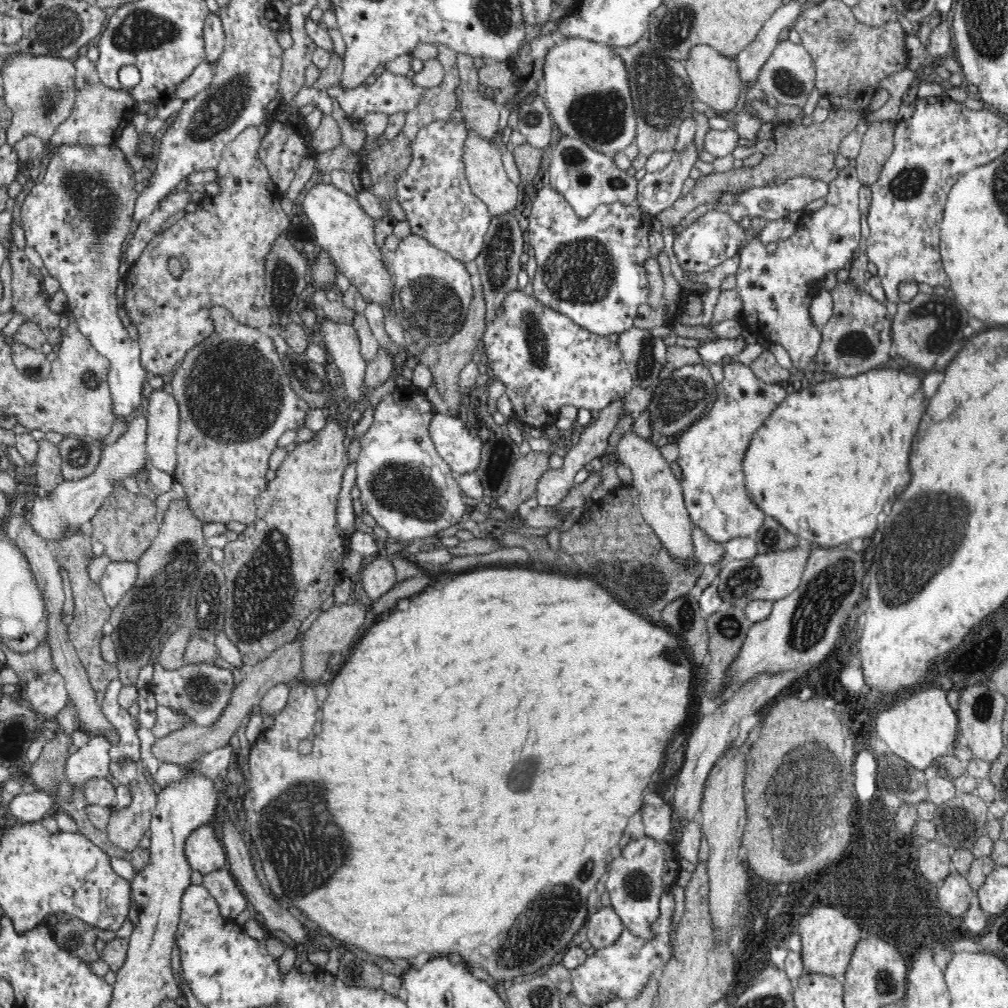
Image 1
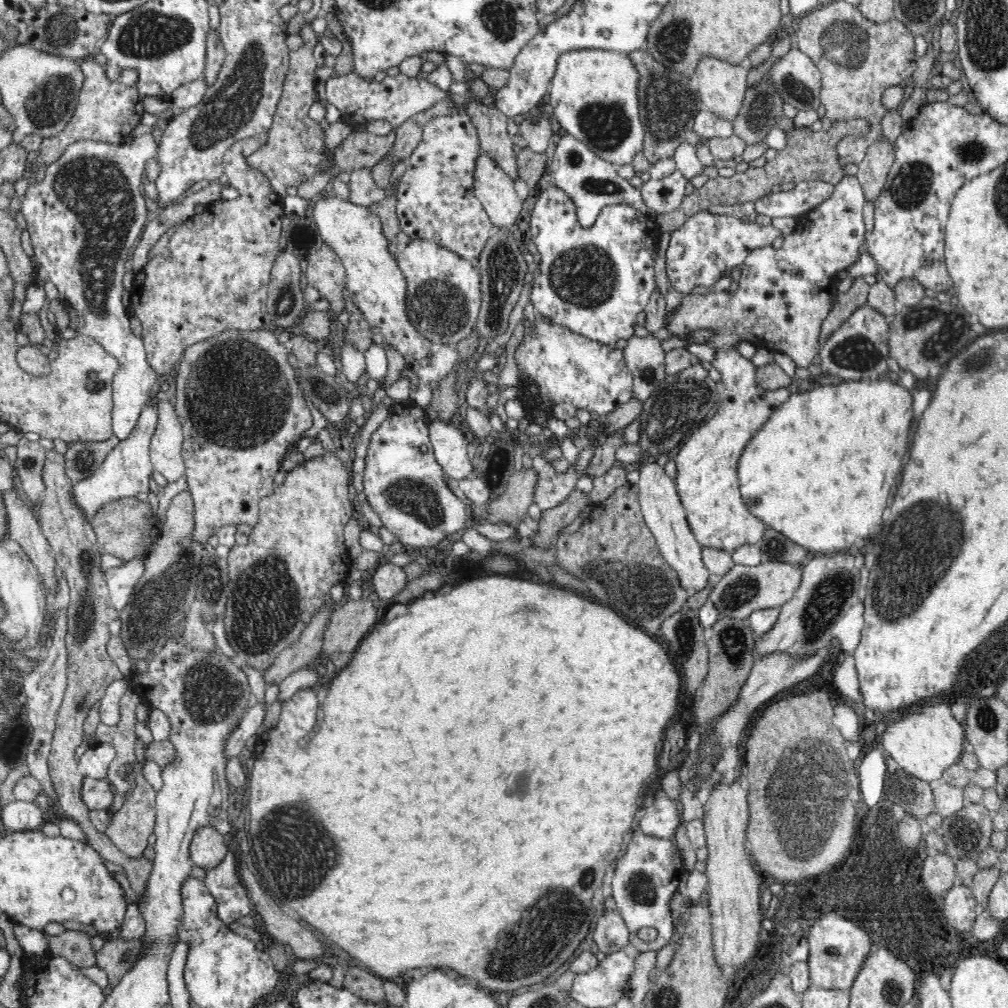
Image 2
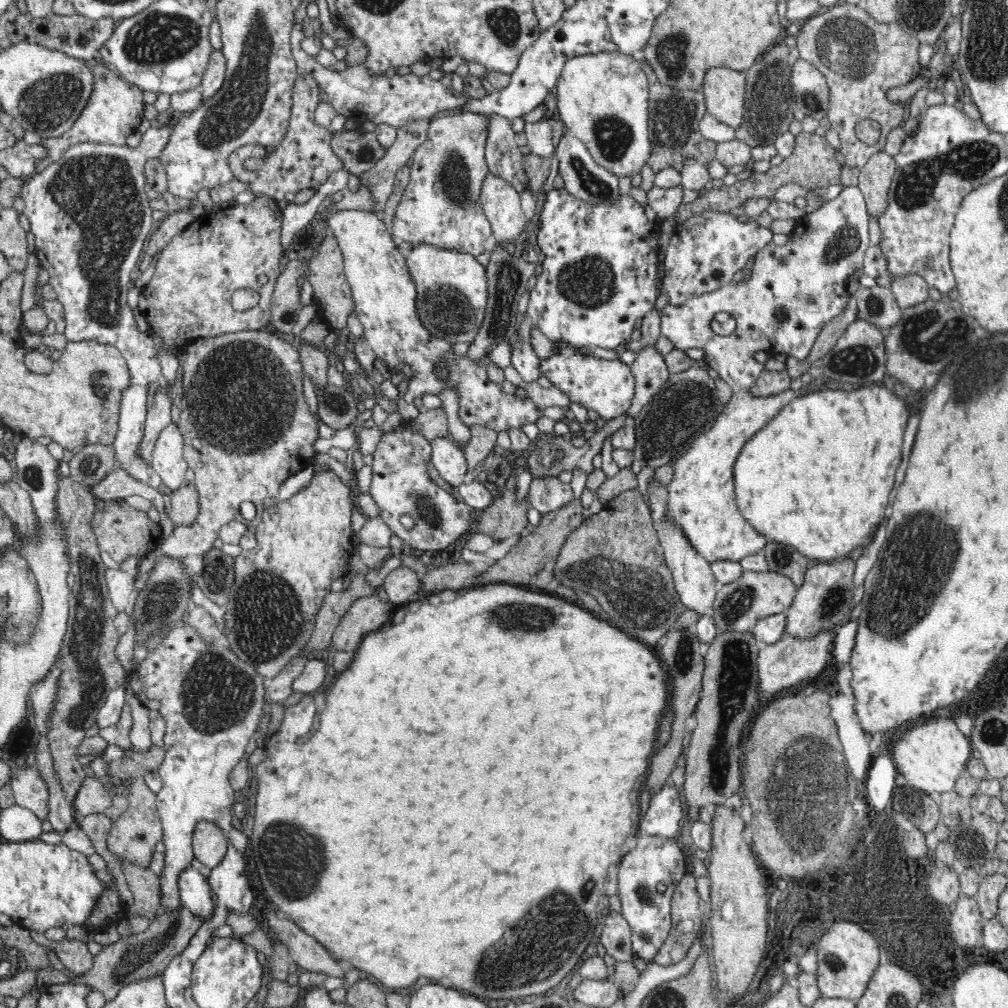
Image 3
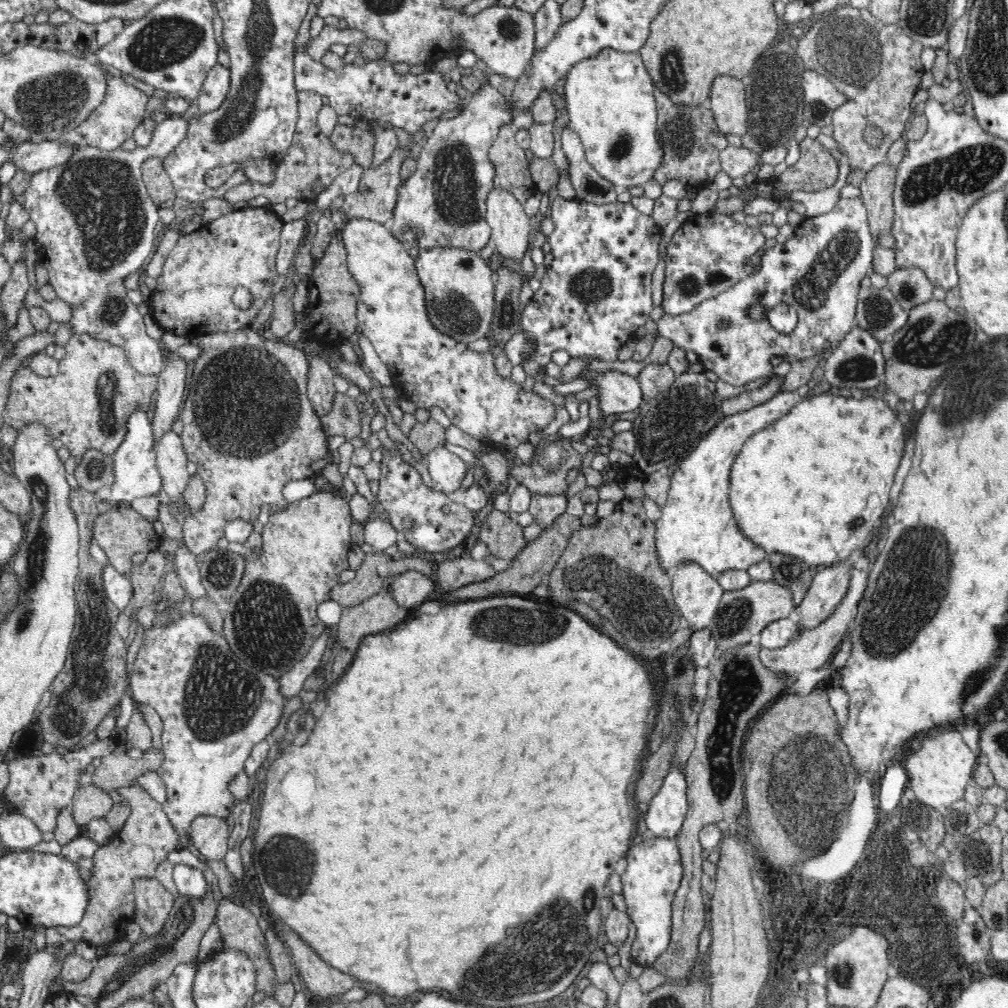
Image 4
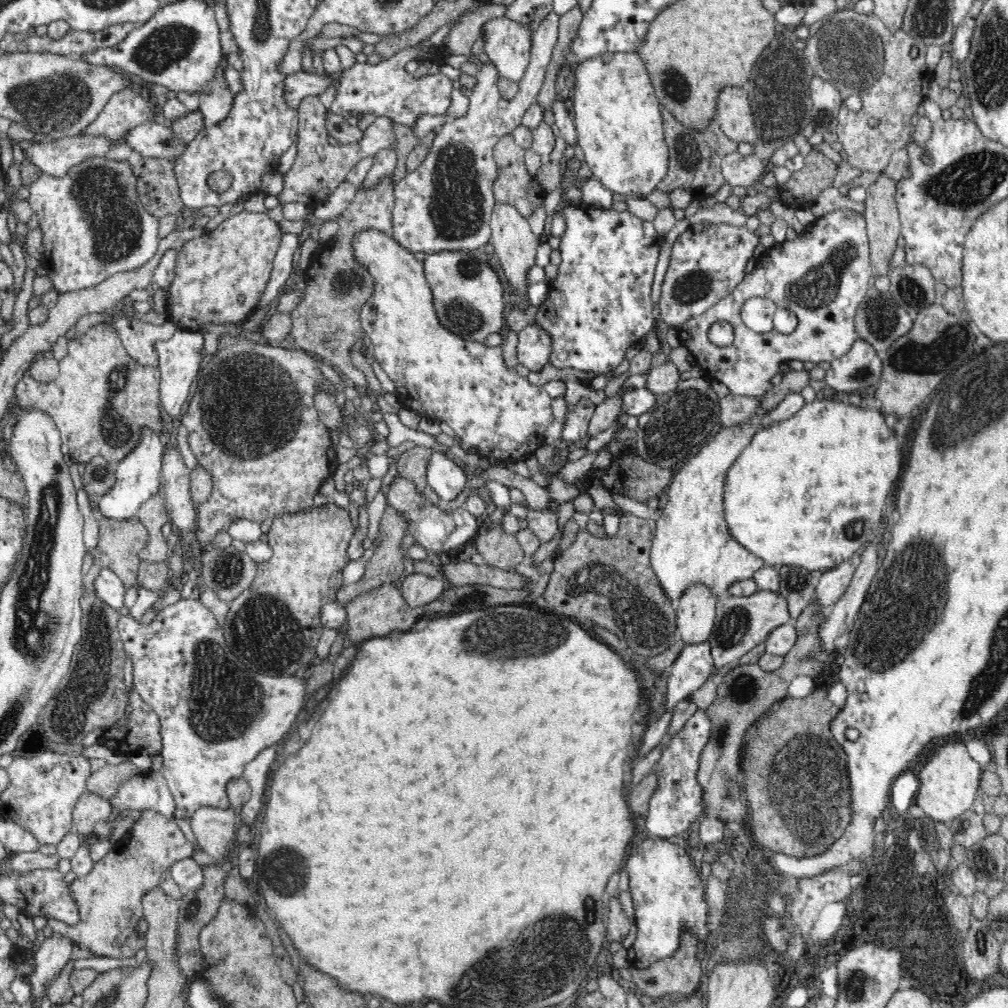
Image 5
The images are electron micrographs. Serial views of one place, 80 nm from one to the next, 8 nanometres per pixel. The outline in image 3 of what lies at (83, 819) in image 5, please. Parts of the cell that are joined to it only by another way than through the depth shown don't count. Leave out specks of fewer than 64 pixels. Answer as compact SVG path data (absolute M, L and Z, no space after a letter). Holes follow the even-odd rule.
M85 777L78 794L73 798L77 820L90 814L106 814L111 804L112 792L91 777Z

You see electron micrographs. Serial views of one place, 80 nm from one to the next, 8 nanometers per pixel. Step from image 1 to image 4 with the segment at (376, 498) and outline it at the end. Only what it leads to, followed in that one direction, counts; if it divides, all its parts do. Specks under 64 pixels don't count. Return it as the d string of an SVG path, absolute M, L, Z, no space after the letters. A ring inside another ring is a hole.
M390 452L384 454L382 460L382 476L380 476L380 492L378 498L388 512L387 520L399 532L408 538L408 542L422 552L445 552L461 542L472 533L475 513L452 501L448 495L440 492L430 492L431 489L422 482L416 468L406 464L402 456ZM444 506L450 512L444 512Z

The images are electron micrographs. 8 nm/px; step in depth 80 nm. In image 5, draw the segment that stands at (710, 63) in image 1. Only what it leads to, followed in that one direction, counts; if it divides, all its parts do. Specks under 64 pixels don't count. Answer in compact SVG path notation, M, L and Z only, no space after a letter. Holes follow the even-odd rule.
M724 86L718 92L715 119L728 139L753 146L758 142L750 99L743 87Z

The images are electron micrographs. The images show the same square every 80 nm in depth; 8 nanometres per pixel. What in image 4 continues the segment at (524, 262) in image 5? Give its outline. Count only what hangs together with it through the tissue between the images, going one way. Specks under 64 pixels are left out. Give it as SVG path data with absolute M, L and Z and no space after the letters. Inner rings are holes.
M492 184L486 194L485 217L498 252L514 264L521 264L530 246L530 221L521 202L512 191Z

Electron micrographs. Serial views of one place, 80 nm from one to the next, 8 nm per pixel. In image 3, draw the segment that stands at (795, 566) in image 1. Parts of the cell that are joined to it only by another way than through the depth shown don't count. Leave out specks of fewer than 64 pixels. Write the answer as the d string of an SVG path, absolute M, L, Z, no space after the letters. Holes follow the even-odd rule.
M769 569L766 571L742 570L742 574L730 582L723 584L714 594L713 618L717 634L720 632L753 632L754 626L762 618L773 614L786 613L794 602L796 588L794 583L783 574Z

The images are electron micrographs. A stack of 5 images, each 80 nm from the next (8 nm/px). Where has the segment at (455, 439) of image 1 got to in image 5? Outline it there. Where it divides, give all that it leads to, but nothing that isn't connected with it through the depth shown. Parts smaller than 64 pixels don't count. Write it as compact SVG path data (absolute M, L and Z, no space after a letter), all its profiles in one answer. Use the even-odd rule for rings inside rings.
M443 453L430 455L427 464L427 482L439 498L450 501L468 484L465 470Z

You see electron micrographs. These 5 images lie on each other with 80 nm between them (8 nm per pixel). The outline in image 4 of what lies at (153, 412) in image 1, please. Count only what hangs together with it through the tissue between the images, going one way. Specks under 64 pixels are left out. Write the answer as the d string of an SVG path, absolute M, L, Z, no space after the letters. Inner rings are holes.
M166 432L156 444L156 466L162 478L161 495L168 502L170 511L175 515L174 498L182 495L191 478L186 469L186 453L181 438L172 432Z

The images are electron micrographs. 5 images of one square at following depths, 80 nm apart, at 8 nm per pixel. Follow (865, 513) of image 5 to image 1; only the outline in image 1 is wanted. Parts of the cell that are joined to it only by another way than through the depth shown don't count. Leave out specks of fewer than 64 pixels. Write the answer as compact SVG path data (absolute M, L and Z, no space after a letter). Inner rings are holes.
M875 368L863 372L860 375L854 375L854 378L836 378L834 382L822 382L822 384L806 384L797 392L787 395L787 398L770 414L753 434L752 440L748 445L745 457L743 458L742 468L746 476L746 490L749 497L757 503L757 507L765 514L773 518L778 524L798 536L802 542L806 540L812 547L830 547L847 546L854 538L872 537L878 530L878 514L884 510L884 504L892 498L898 496L908 484L910 484L910 453L914 434L918 430L920 416L924 414L924 398L920 396L920 378L910 372L896 372L896 370L886 370L886 368Z

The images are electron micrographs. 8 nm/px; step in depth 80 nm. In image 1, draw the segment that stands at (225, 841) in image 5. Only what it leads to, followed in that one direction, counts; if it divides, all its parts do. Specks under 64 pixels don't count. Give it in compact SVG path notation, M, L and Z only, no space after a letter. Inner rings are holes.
M211 825L200 826L188 836L185 854L192 870L198 870L202 875L227 864L223 843Z

